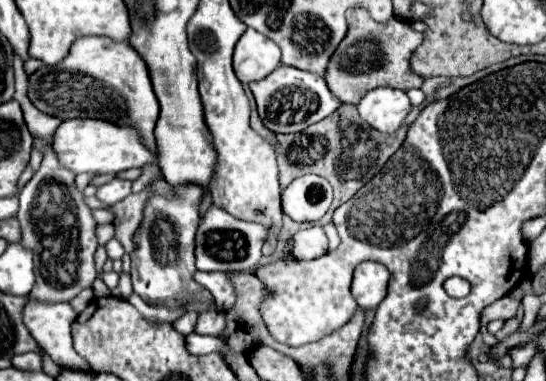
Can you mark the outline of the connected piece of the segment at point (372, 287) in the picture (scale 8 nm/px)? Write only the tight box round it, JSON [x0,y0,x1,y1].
[351,262,389,310]

